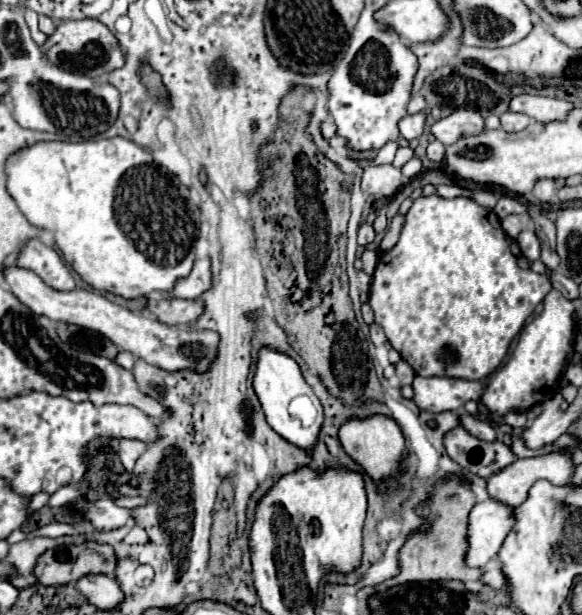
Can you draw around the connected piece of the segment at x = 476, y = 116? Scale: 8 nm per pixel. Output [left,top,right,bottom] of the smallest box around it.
[430,110,484,144]

